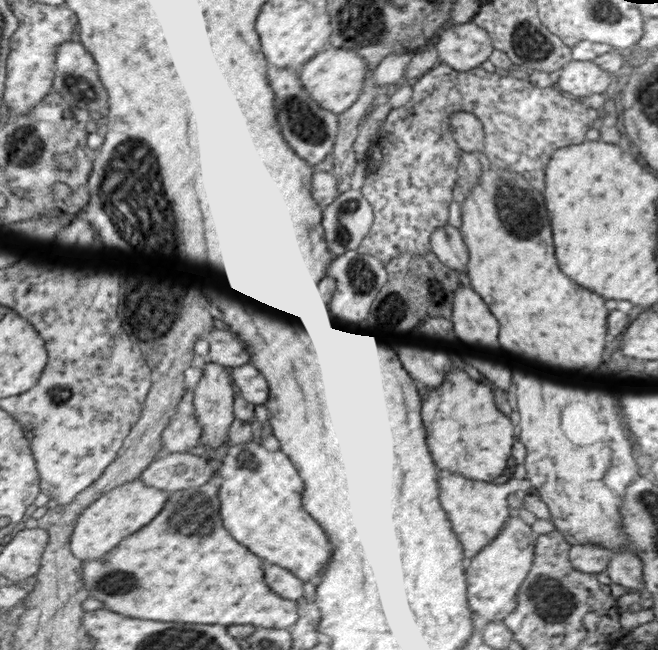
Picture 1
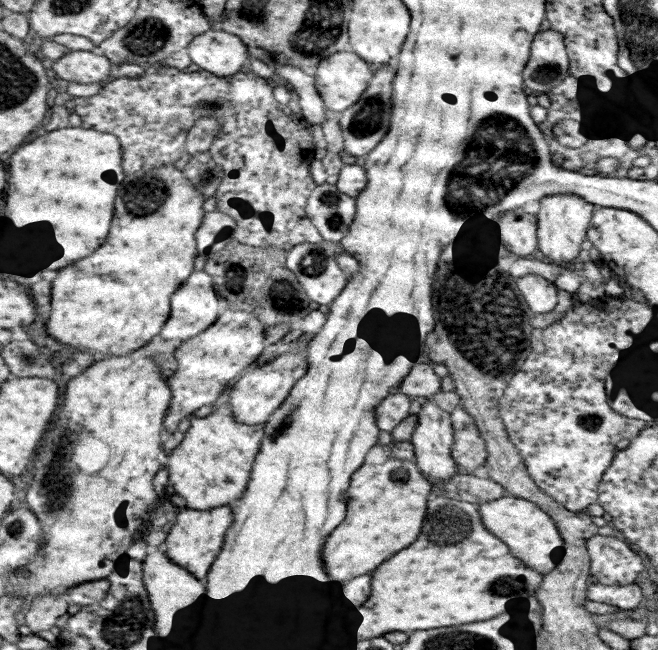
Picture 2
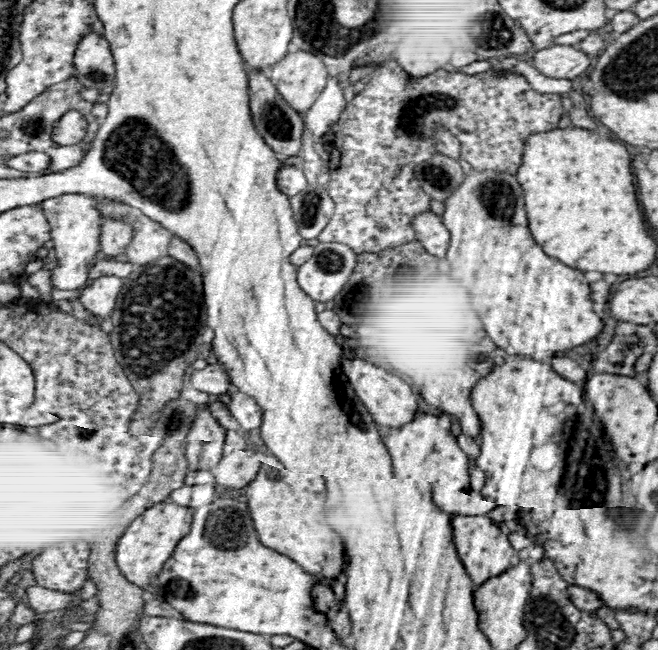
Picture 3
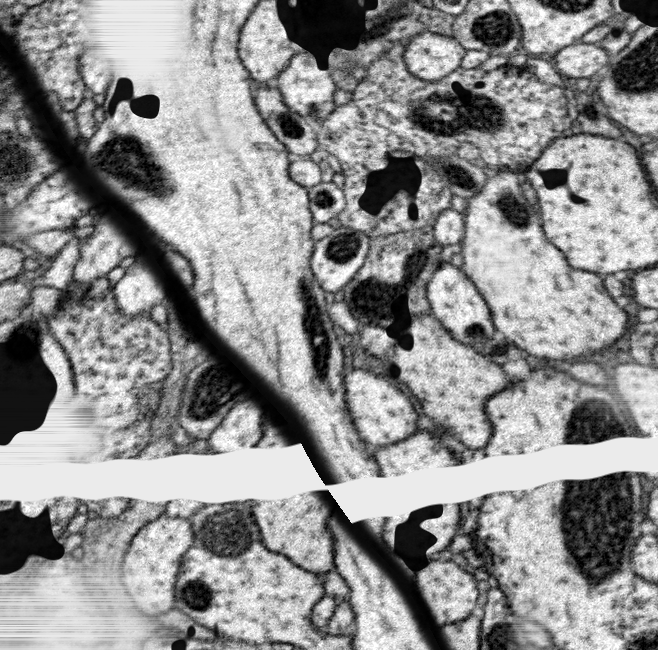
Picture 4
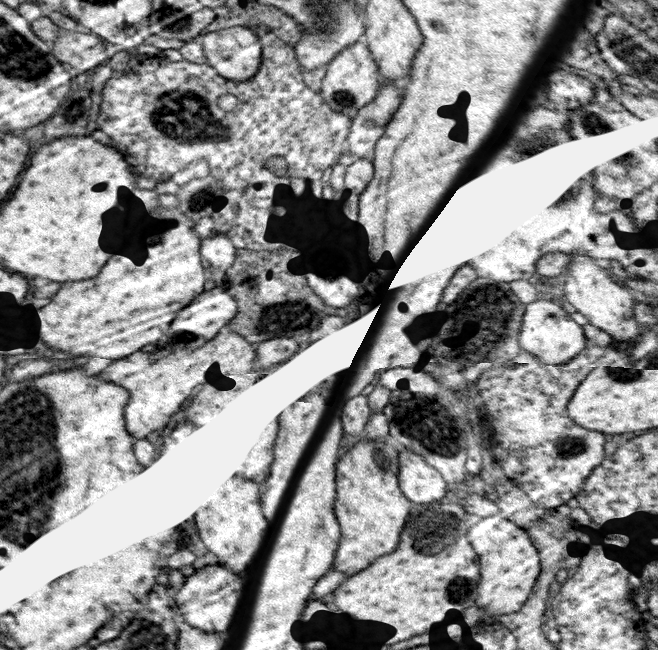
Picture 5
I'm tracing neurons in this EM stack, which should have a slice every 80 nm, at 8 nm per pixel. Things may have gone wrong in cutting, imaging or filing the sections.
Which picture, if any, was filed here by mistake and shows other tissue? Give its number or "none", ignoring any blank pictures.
none

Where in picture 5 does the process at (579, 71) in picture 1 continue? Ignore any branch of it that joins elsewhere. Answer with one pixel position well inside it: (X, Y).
(82, 51)

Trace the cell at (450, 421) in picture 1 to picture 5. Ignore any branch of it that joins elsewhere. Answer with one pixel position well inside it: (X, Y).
(229, 519)

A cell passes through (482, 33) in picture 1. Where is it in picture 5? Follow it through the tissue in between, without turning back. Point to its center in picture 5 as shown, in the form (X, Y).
(234, 52)

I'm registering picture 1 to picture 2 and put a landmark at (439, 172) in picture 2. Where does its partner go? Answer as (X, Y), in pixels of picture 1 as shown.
(184, 217)

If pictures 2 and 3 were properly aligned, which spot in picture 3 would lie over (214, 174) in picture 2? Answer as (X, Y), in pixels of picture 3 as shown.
(424, 171)

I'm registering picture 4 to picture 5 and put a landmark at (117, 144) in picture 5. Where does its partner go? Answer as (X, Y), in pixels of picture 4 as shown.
(551, 144)

